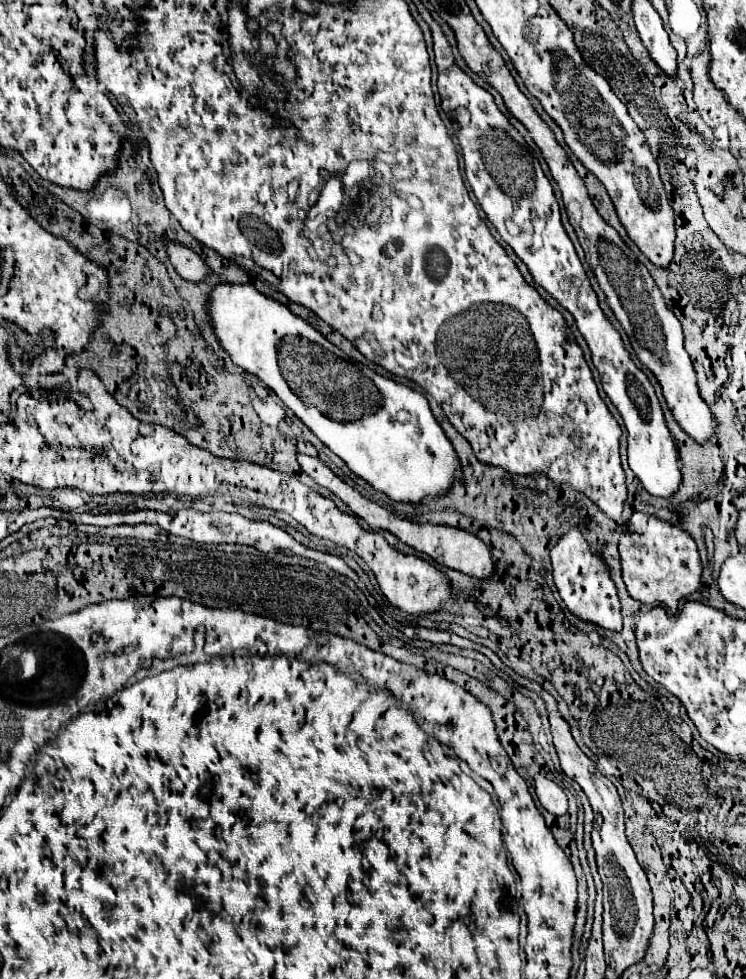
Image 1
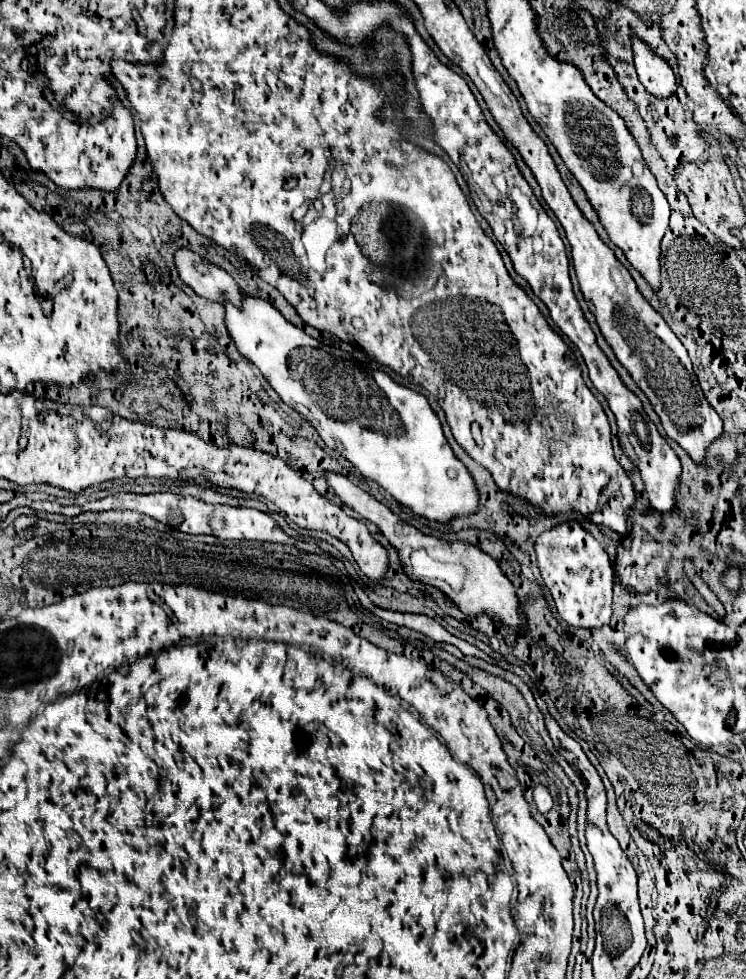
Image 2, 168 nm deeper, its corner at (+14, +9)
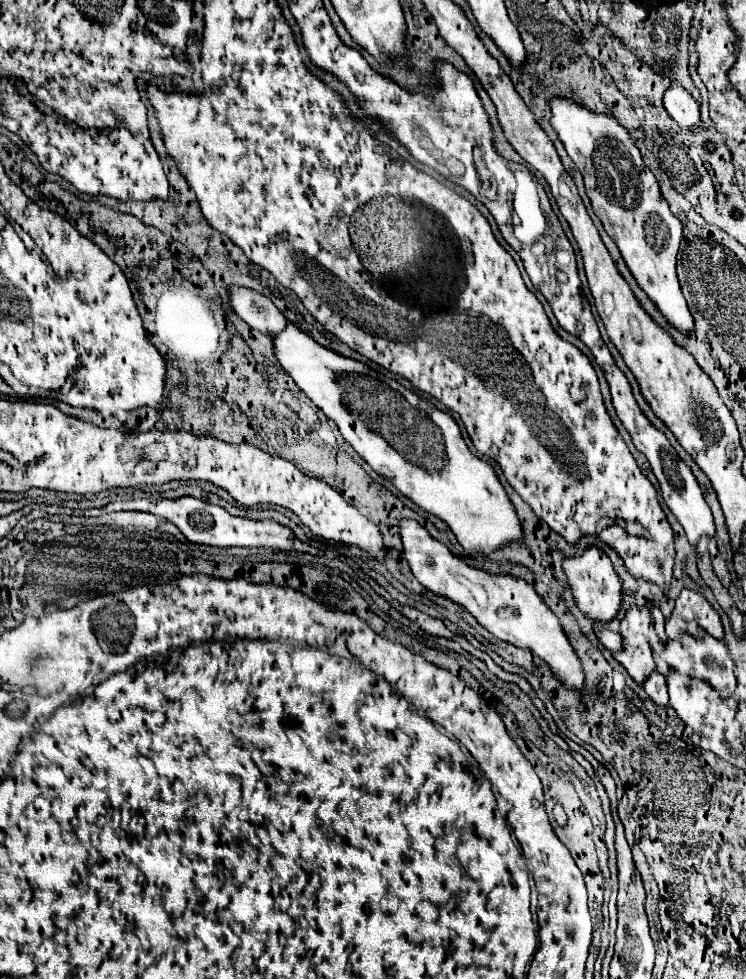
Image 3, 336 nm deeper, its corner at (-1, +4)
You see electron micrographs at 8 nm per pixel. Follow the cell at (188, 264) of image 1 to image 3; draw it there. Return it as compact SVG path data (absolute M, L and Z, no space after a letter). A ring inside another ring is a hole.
M231 288L231 304L239 318L243 318L251 328L267 334L277 336L285 326L285 314L265 296L249 290L249 288Z

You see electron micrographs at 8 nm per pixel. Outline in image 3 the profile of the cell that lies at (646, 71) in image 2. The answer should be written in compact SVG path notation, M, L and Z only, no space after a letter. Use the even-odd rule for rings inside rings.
M671 86L665 92L665 110L669 116L683 128L693 128L699 124L699 104L693 100L693 96L679 86Z

